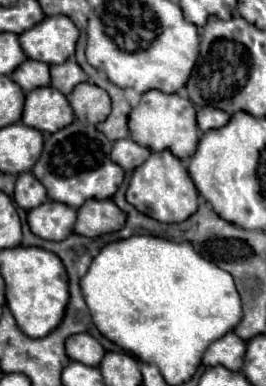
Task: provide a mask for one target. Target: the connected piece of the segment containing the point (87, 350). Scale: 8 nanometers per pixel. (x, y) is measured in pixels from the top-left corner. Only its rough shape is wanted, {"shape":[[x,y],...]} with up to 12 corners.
{"shape":[[90,334],[66,340],[70,360],[98,366],[106,354]]}

